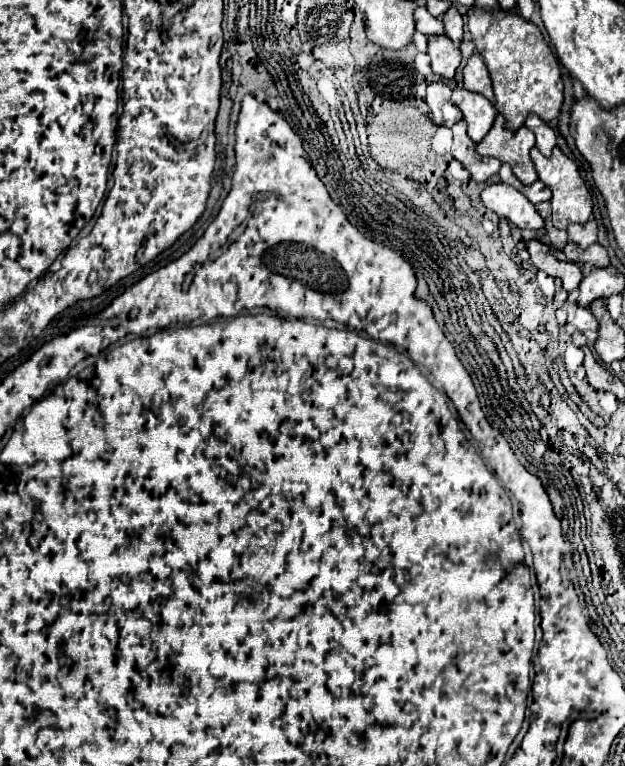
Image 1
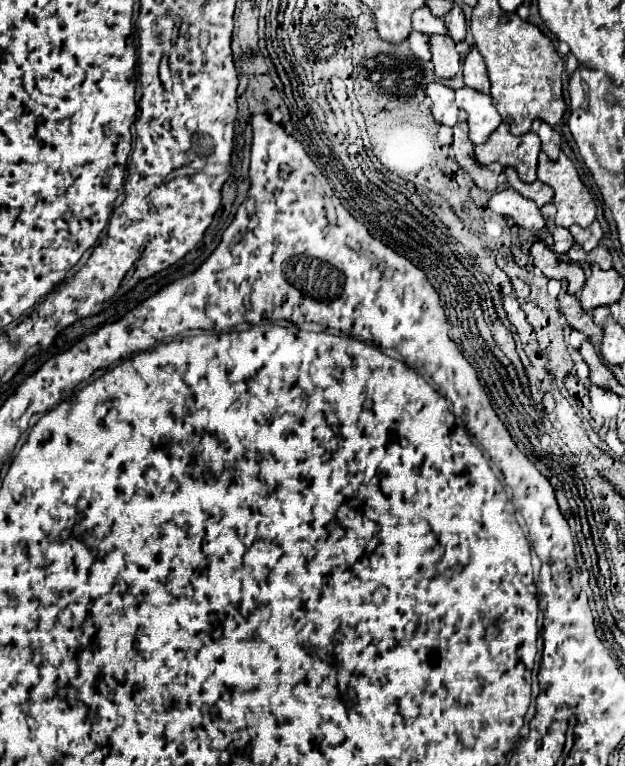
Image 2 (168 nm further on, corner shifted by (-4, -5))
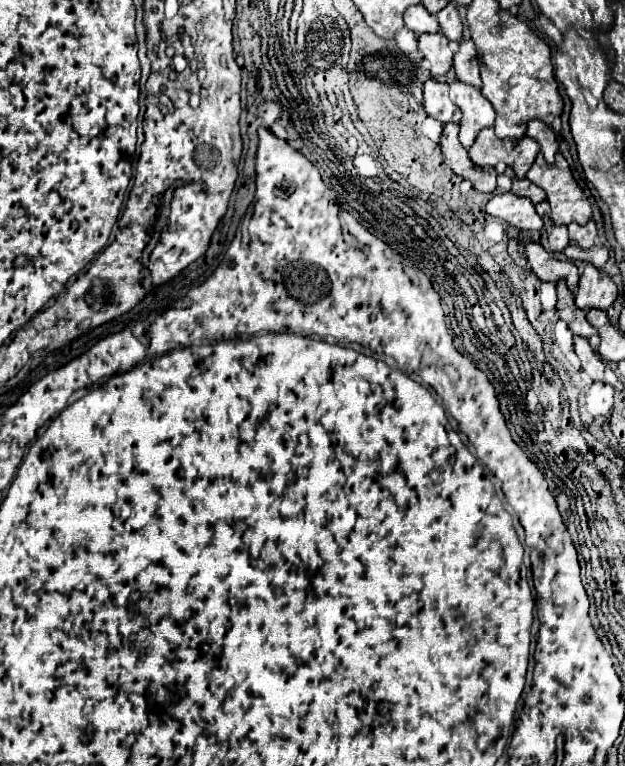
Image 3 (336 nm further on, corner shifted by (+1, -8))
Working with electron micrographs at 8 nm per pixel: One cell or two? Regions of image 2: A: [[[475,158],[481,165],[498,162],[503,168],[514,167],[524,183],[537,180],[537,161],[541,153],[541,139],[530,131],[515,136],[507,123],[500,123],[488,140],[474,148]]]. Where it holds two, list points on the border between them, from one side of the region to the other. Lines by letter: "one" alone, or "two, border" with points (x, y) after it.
A: one

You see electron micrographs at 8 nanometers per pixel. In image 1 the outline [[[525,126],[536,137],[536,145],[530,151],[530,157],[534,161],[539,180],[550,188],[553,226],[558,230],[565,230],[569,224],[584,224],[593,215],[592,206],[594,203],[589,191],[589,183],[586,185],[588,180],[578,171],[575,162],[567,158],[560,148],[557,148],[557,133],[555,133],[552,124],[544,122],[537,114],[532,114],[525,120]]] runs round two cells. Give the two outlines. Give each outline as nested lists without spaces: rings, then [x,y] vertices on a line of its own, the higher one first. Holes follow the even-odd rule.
[[[532,114],[525,120],[526,128],[529,128],[536,137],[535,148],[545,157],[550,157],[557,147],[557,133],[552,124],[544,122],[537,114]]]
[[[555,147],[550,157],[545,157],[538,148],[532,148],[530,151],[531,160],[534,161],[535,169],[538,174],[539,180],[546,184],[551,191],[551,220],[553,226],[558,230],[567,229],[569,224],[578,223],[584,224],[593,215],[592,206],[593,198],[589,191],[589,183],[586,185],[586,178],[578,171],[578,166],[575,162],[567,158],[561,152],[560,148]]]

